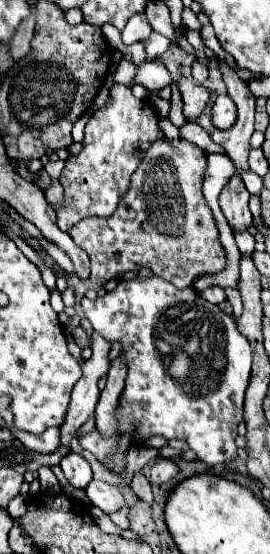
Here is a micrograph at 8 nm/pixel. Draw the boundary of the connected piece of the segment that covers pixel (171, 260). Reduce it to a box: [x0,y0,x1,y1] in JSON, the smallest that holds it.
[68,139,226,289]

